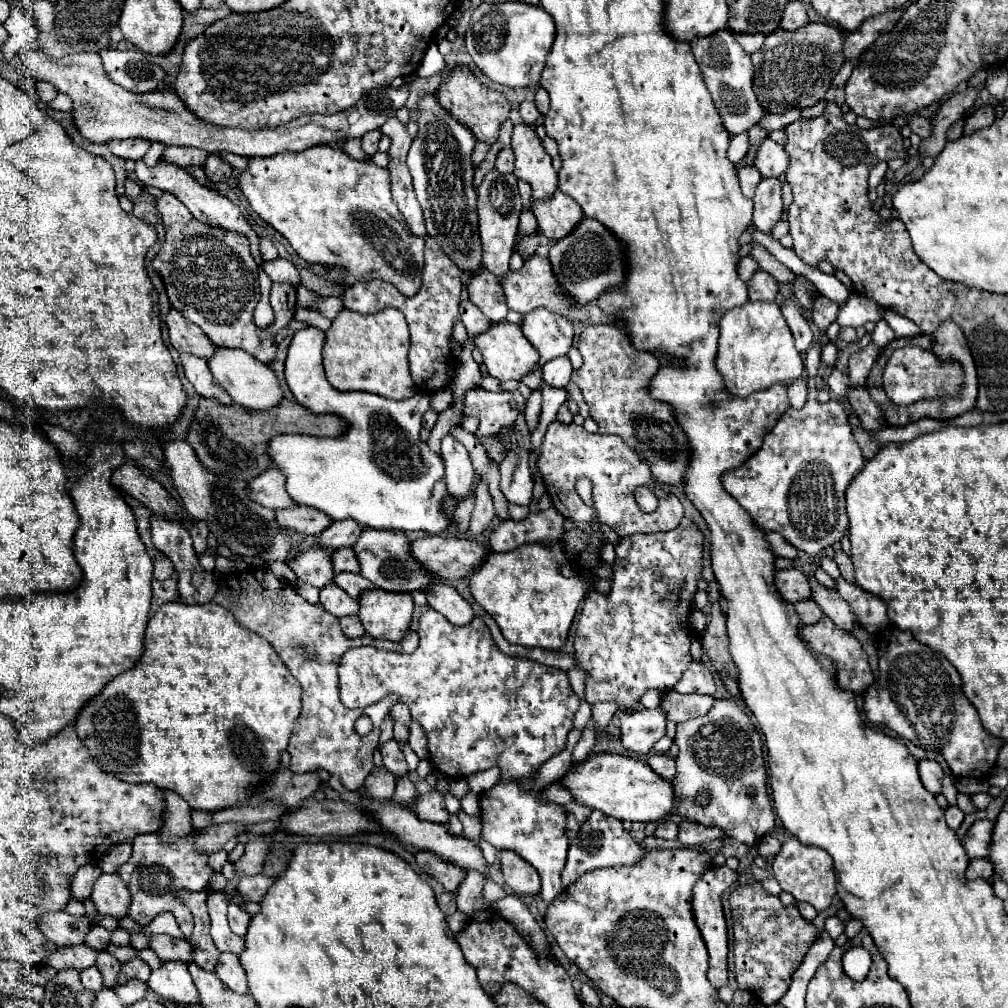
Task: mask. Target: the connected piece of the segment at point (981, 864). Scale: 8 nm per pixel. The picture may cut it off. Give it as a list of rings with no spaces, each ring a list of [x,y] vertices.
[[[986,858],[972,860],[966,870],[968,880],[990,880],[992,878],[992,864],[988,864]]]

